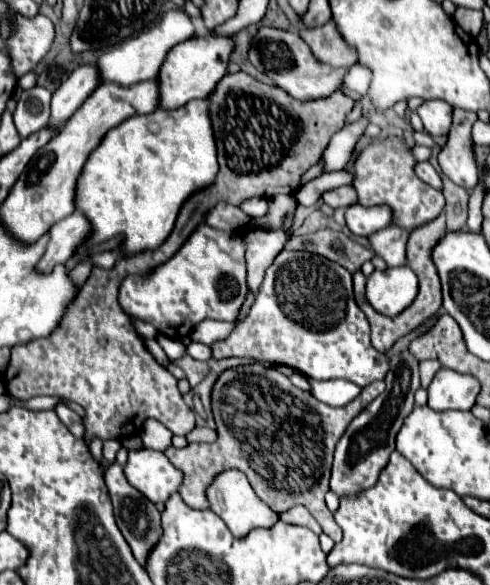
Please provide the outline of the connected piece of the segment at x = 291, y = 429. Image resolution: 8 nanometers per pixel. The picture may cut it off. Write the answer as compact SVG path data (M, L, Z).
M250 363L250 365L238 365L232 369L226 369L212 387L212 415L214 415L216 429L218 429L218 439L210 445L198 443L198 445L186 445L182 449L168 447L164 451L170 463L182 471L182 485L178 493L190 507L208 509L206 507L206 483L210 483L210 479L218 475L218 471L234 467L234 469L240 469L248 477L256 495L266 505L270 505L272 511L282 513L294 505L304 505L312 513L312 517L320 523L322 531L338 543L342 539L342 529L336 525L332 513L328 511L324 503L324 495L330 489L328 479L330 479L334 447L338 439L342 437L342 433L346 431L346 427L350 425L350 421L382 391L384 391L384 383L374 381L368 387L364 387L362 393L354 401L350 401L346 407L336 409L318 401L312 393L294 387L286 375L282 375L280 371L274 371L272 367Z

